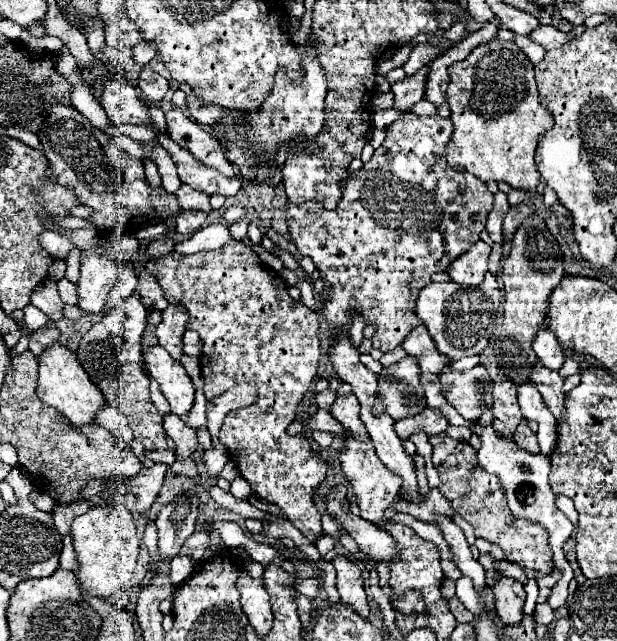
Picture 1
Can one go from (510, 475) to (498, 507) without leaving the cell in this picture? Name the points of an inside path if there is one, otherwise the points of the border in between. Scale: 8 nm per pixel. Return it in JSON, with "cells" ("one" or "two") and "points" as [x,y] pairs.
{"cells":"two","points":[[477,451],[478,462],[488,472],[500,477],[509,509],[516,516],[531,520],[545,528],[549,536],[550,546],[552,547],[554,565]]}

